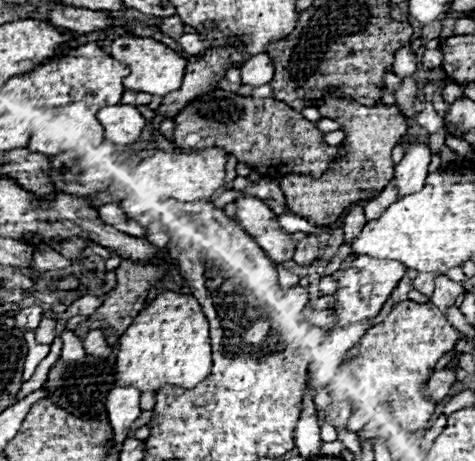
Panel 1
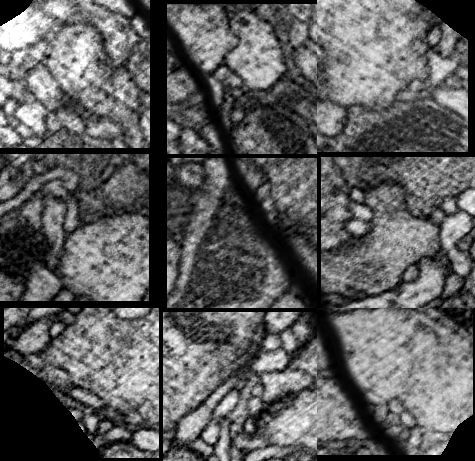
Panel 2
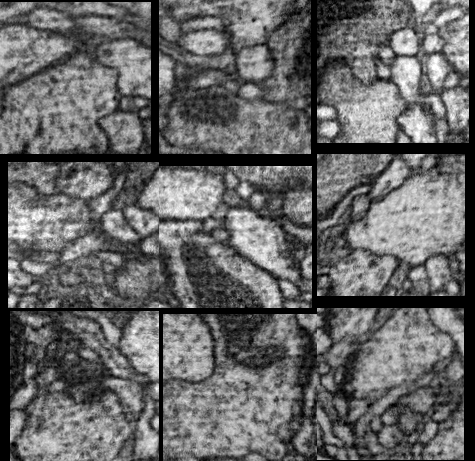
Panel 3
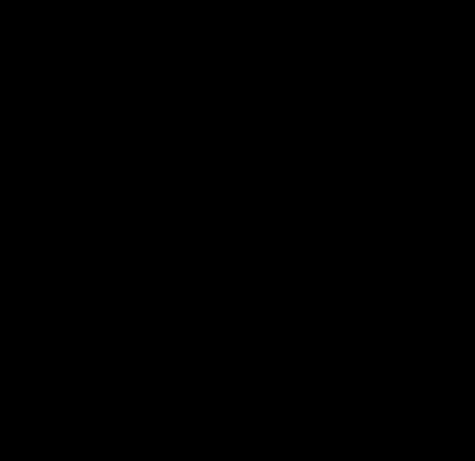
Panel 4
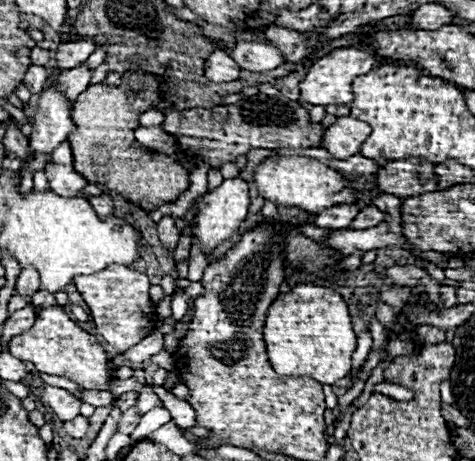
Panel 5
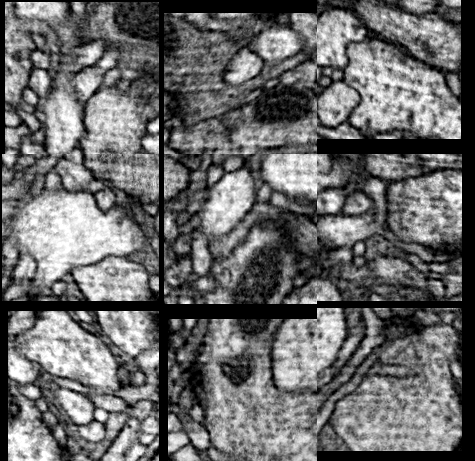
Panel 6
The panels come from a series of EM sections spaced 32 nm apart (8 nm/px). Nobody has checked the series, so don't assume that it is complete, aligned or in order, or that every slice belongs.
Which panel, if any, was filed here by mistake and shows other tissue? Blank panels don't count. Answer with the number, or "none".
none

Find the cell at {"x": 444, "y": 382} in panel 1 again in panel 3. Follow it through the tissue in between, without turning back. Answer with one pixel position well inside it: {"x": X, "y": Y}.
{"x": 423, "y": 400}

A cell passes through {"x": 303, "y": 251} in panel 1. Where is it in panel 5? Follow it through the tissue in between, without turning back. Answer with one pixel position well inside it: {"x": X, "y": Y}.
{"x": 168, "y": 236}

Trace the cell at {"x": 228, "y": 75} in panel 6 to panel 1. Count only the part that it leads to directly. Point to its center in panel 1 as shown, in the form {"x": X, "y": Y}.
{"x": 260, "y": 70}

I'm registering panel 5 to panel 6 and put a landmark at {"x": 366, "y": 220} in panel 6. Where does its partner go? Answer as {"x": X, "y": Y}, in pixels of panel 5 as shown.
{"x": 379, "y": 232}

